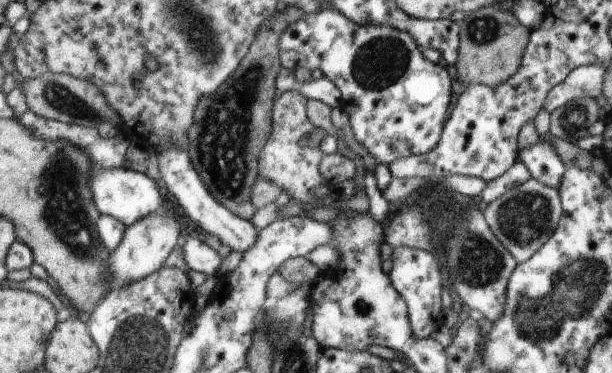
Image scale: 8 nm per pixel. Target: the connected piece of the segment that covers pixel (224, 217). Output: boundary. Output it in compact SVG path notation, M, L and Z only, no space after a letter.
M177 146L167 148L158 158L158 168L160 171L161 182L173 200L177 200L179 208L183 210L183 214L187 219L191 220L192 227L196 227L203 233L215 236L221 244L229 247L231 252L243 254L251 248L251 244L257 240L259 232L248 220L239 218L235 214L231 214L227 208L223 208L209 192L195 170L191 166L189 155L186 150L181 150Z

